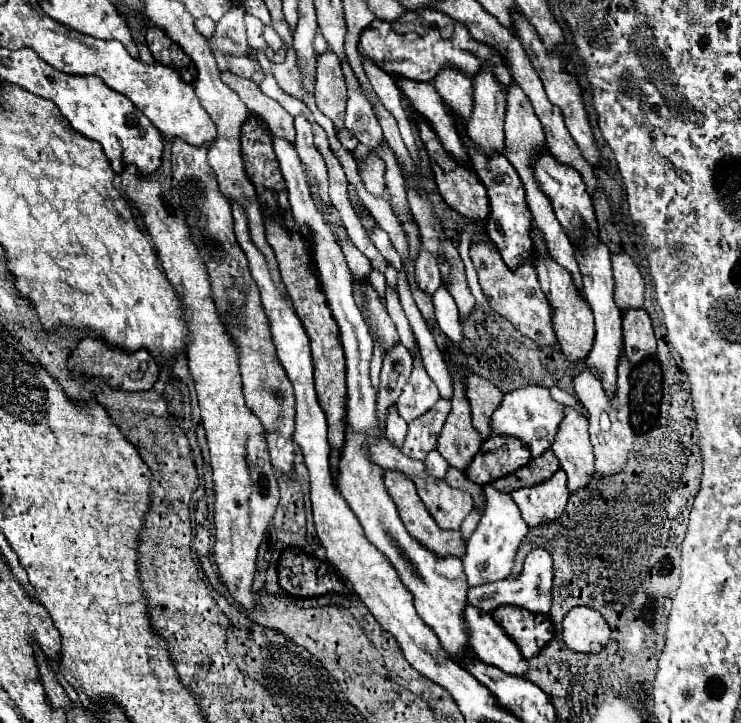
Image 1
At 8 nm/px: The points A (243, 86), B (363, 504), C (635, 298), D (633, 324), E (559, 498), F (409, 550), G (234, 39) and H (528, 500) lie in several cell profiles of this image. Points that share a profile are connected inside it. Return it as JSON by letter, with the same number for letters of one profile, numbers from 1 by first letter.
{"A":1,"B":2,"C":3,"D":4,"E":5,"F":2,"G":6,"H":5}

